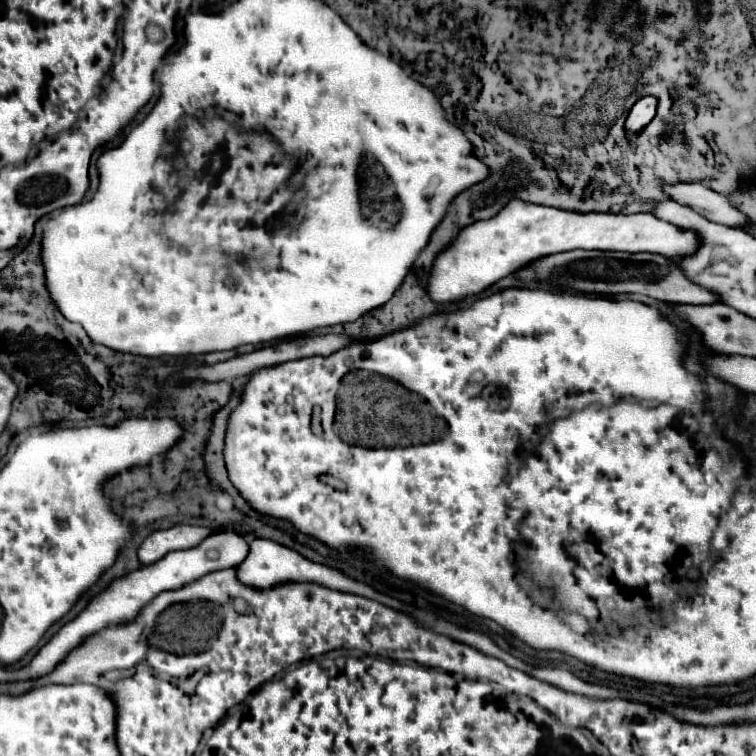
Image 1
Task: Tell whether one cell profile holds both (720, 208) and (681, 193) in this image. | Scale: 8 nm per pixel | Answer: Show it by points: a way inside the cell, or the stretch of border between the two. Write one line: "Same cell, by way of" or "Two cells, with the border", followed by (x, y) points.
Same cell, by way of (700, 200)

